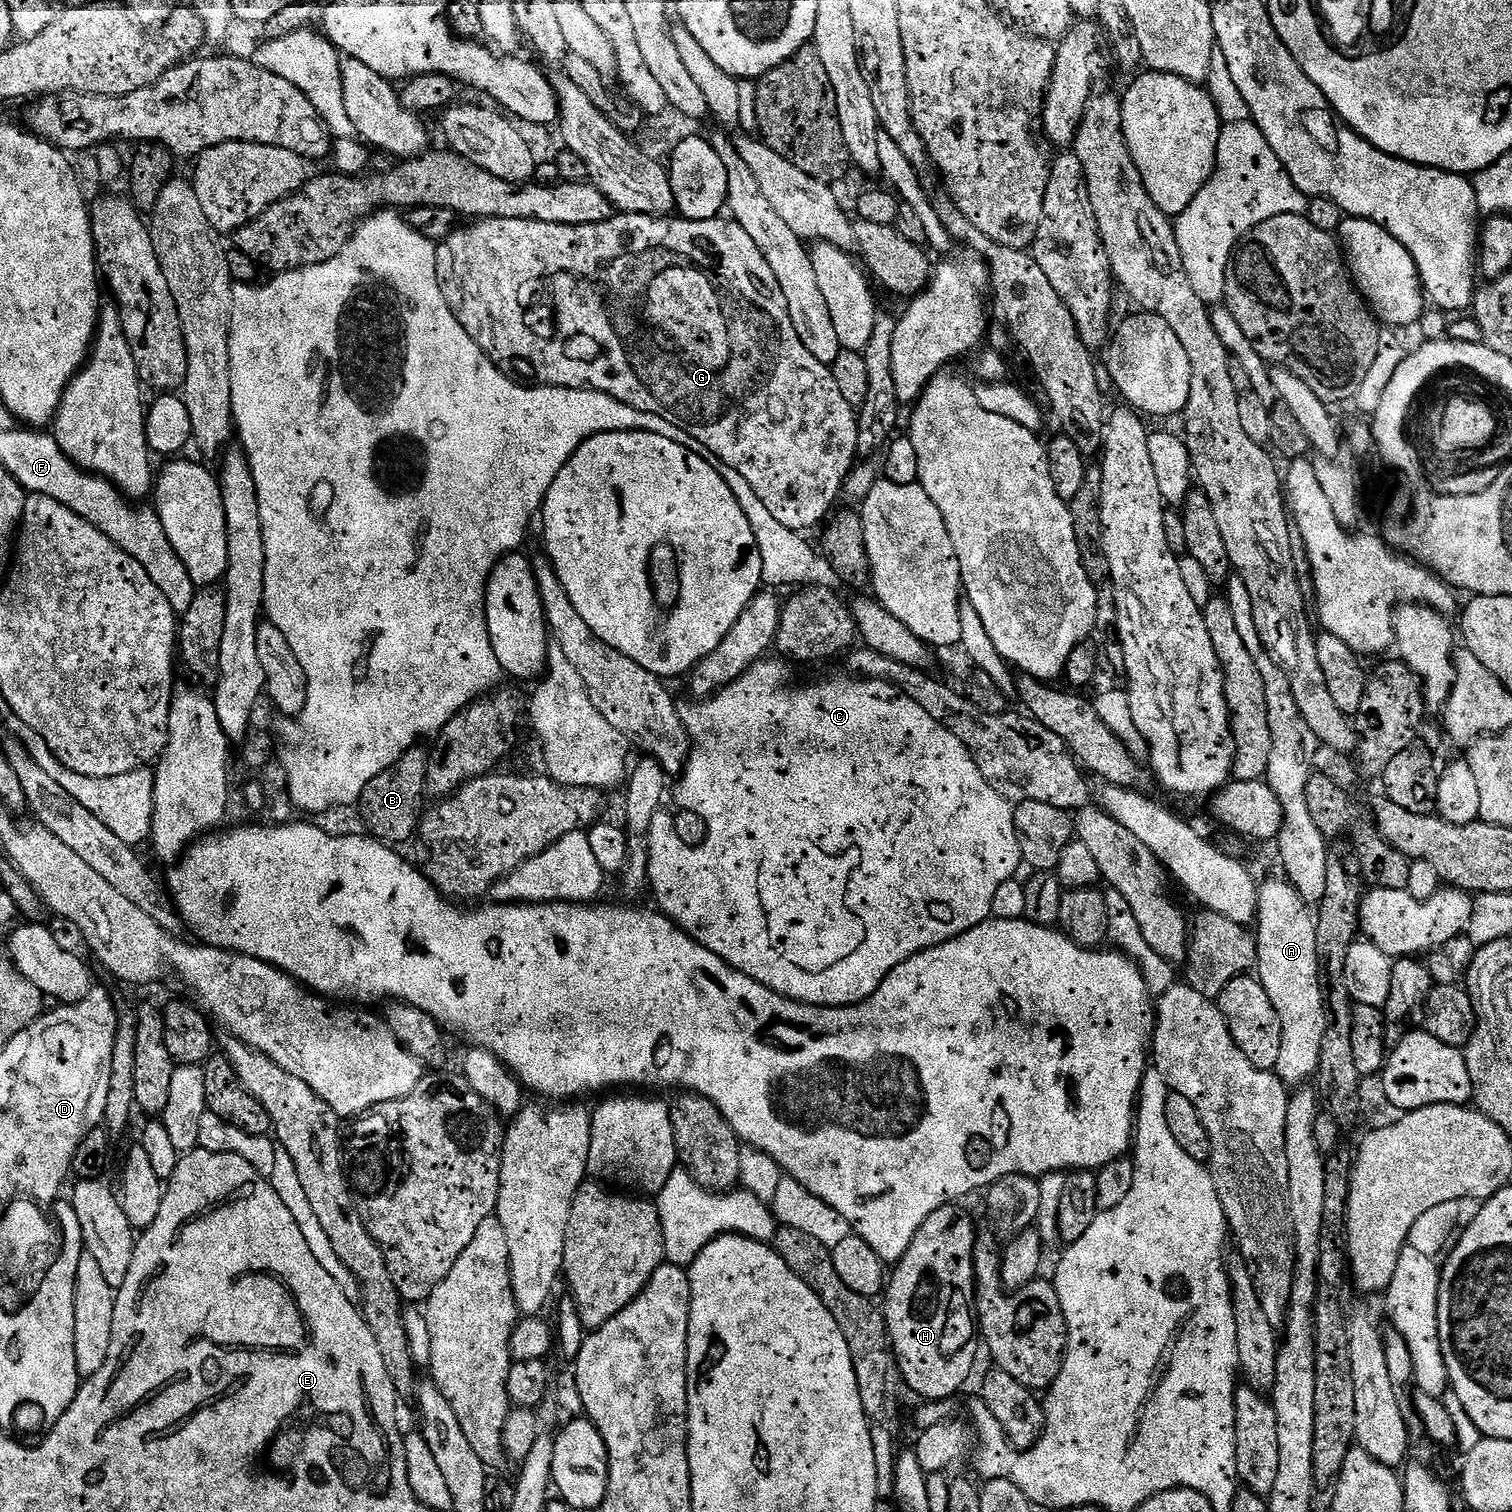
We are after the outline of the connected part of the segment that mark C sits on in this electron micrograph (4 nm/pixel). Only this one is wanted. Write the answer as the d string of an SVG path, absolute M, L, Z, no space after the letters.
M765 658L750 666L738 679L720 689L714 696L701 699L699 702L692 702L696 704L683 705L680 708L680 717L688 731L688 741L692 744L692 749L689 750L688 761L683 772L680 773L674 784L677 804L675 807L690 814L698 814L698 818L702 818L702 822L706 822L706 830L711 843L699 848L686 846L686 842L682 842L682 838L678 838L673 813L671 811L668 813L667 810L656 812L650 822L650 830L646 837L648 841L650 892L656 895L655 907L671 918L672 923L678 925L690 938L694 938L694 942L698 942L702 946L706 946L706 950L718 954L718 958L722 958L734 970L754 978L754 982L762 982L762 986L766 986L791 1000L798 1000L802 1004L817 1004L827 1008L860 1004L866 998L870 998L870 994L874 994L874 990L878 990L878 986L882 986L882 982L890 974L890 970L894 970L914 954L944 944L947 940L960 936L966 930L978 926L992 916L992 903L998 886L1002 886L1002 882L1013 879L1017 875L1016 871L1022 868L1020 843L1016 837L1014 814L1012 813L1013 805L1009 801L1003 800L998 794L998 790L994 790L994 786L990 786L990 782L986 782L986 778L982 778L982 770L978 770L974 758L968 752L968 747L962 742L958 742L958 738L954 738L954 734L950 734L950 730L946 730L938 722L934 722L934 718L930 718L930 714L926 714L926 710L922 710L922 706L918 706L918 702L914 702L905 692L901 692L894 685L886 683L885 680L865 680L863 678L849 678L844 675L845 677L840 676L837 680L820 680L817 684L808 684L805 688L791 688L788 685L787 670L780 668L781 661L779 659L776 659L777 661L772 659Z

